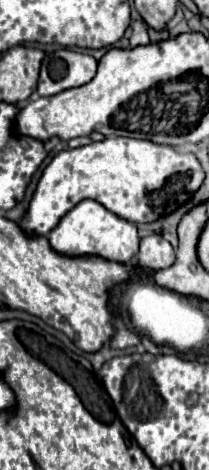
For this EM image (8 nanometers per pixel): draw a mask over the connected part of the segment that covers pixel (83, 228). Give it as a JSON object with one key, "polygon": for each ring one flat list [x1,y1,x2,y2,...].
{"polygon":[[82,200,78,202,70,212,66,212,58,226,48,234,50,246,66,256,82,256,82,254,92,254,92,256,102,256,106,260,122,262,128,264,132,256,138,252,138,234,136,226,110,210,106,210,100,202,96,200]]}

